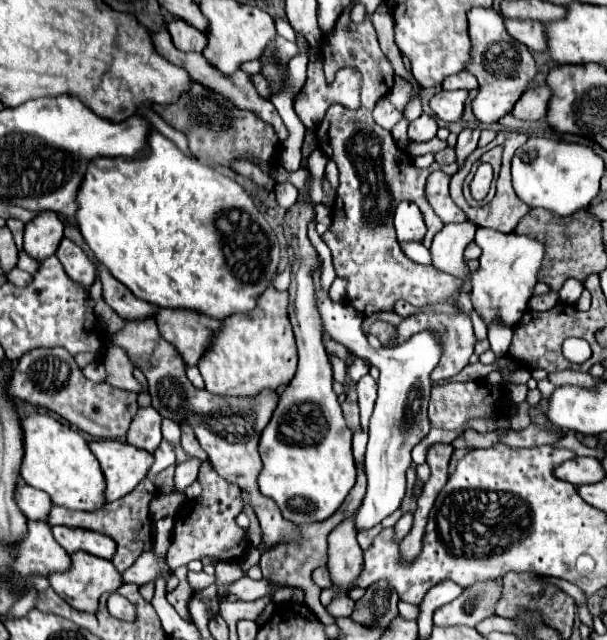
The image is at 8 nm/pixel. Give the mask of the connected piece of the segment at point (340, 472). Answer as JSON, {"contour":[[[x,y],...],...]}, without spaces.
{"contour":[[[300,199],[292,205],[292,215],[288,219],[292,233],[294,233],[294,249],[296,249],[296,265],[292,267],[292,283],[290,283],[290,321],[294,327],[294,337],[298,353],[297,370],[294,379],[286,387],[286,391],[280,395],[280,403],[262,431],[260,439],[260,457],[262,457],[262,471],[258,475],[258,487],[262,495],[268,495],[276,501],[276,505],[282,511],[282,517],[292,523],[314,523],[328,519],[344,501],[344,497],[350,493],[350,489],[356,483],[356,465],[352,459],[352,433],[346,427],[346,421],[342,417],[342,409],[338,403],[338,395],[332,389],[332,365],[322,345],[322,327],[318,327],[318,309],[314,303],[314,285],[310,283],[310,267],[316,263],[316,249],[312,247],[306,227],[308,221],[314,217],[314,209],[310,205],[304,205]]]}

